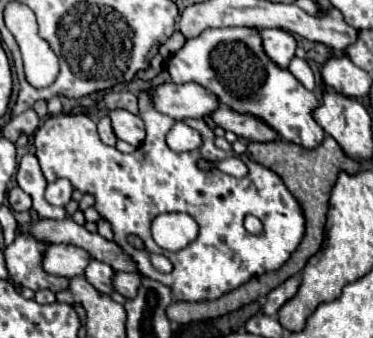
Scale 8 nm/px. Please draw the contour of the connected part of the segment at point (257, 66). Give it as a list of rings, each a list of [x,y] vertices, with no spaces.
[[[228,27],[228,29],[206,29],[198,37],[186,41],[186,45],[176,51],[166,65],[174,83],[196,81],[208,91],[212,91],[222,105],[252,113],[266,121],[278,135],[304,149],[318,147],[326,133],[314,121],[314,109],[318,109],[318,97],[308,91],[288,69],[276,67],[262,49],[262,39],[258,29],[250,27]]]

